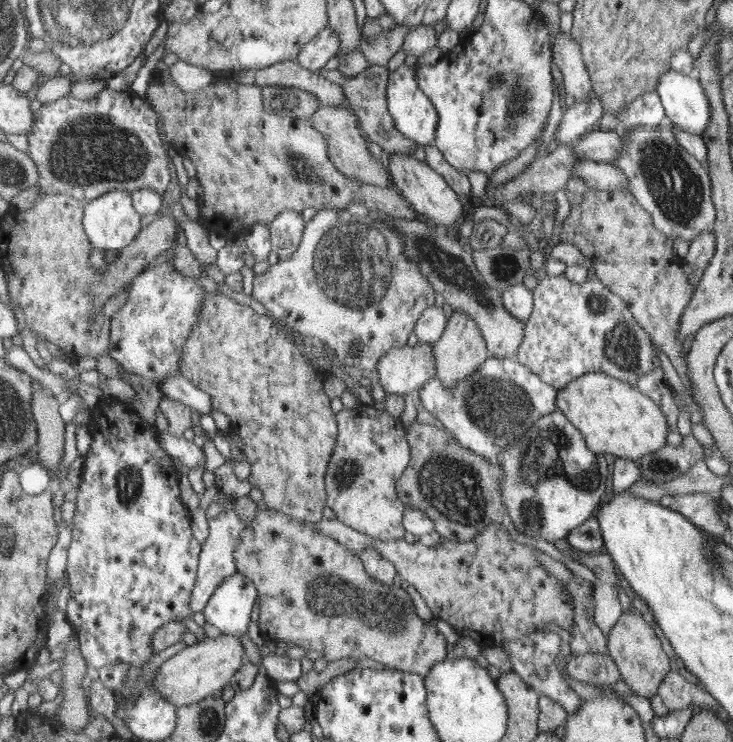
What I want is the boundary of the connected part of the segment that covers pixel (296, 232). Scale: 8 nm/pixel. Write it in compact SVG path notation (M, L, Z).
M285 210L282 214L278 215L278 218L270 224L271 237L272 237L272 250L278 255L280 260L287 260L292 257L294 252L300 247L300 243L304 239L304 232L306 230L305 220L301 213L296 210Z

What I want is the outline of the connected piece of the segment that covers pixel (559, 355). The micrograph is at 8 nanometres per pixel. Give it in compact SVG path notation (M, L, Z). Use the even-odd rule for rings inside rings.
M562 273L546 275L540 280L539 287L534 291L532 317L526 321L526 337L515 357L559 390L584 374L597 371L636 385L642 376L661 368L661 358L651 342L652 336L639 324L631 308L627 307L623 298L614 295L601 279L595 277L577 284Z

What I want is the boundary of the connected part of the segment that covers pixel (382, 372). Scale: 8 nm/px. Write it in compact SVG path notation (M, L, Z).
M413 341L403 348L389 350L379 361L379 384L386 394L405 395L411 390L421 390L432 378L438 376L436 356L431 343Z

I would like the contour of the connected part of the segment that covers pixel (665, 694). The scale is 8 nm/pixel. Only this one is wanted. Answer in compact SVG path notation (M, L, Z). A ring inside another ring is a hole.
M671 672L665 676L657 690L662 704L667 708L668 713L679 711L691 705L701 708L707 708L709 695L706 689L699 684L689 682L683 674Z

